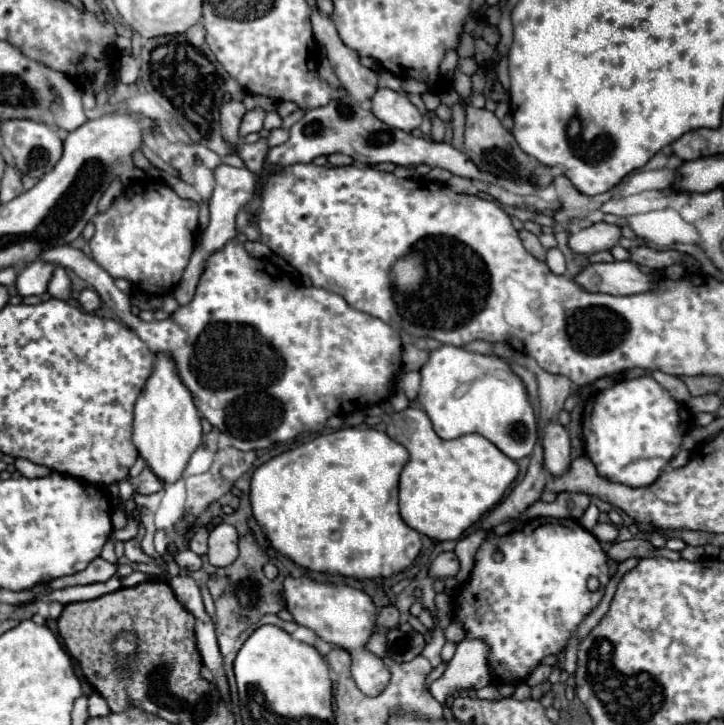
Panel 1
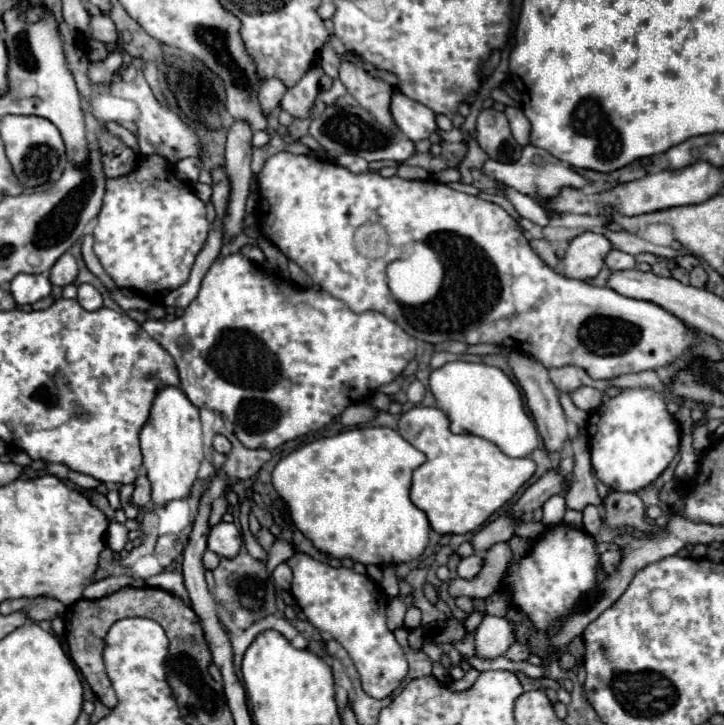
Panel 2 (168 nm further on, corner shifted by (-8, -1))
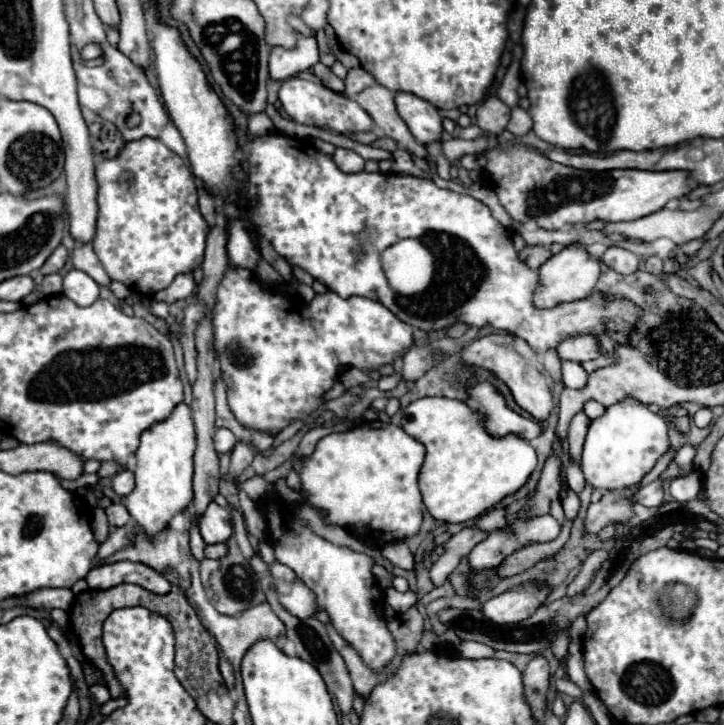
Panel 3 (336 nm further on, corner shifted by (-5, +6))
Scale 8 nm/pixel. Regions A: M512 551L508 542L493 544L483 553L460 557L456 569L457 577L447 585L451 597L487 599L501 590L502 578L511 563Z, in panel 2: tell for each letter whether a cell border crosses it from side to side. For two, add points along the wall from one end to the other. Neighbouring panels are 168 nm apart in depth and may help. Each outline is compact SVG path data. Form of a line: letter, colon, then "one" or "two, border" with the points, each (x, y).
A: two, border (481, 554), (482, 566), (477, 573), (469, 578), (457, 575)

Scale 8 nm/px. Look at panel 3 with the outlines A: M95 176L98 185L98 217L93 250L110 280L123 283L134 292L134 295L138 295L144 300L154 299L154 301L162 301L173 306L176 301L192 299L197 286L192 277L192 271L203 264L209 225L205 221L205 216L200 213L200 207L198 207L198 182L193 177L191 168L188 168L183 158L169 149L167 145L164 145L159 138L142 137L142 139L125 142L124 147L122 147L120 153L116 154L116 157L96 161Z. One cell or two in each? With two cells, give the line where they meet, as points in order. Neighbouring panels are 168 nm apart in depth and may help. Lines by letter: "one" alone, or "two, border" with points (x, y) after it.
A: two, border (191, 273), (183, 272), (178, 274), (169, 284), (149, 298)

